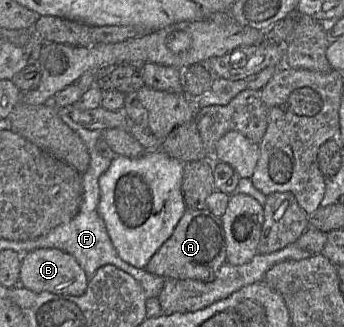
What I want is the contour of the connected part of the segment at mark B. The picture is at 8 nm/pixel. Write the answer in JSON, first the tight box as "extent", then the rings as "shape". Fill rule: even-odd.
{"extent":[19,248,87,296],"shape":[[[39,248],[22,254],[19,285],[33,292],[80,296],[87,289],[84,270],[69,253]]]}

